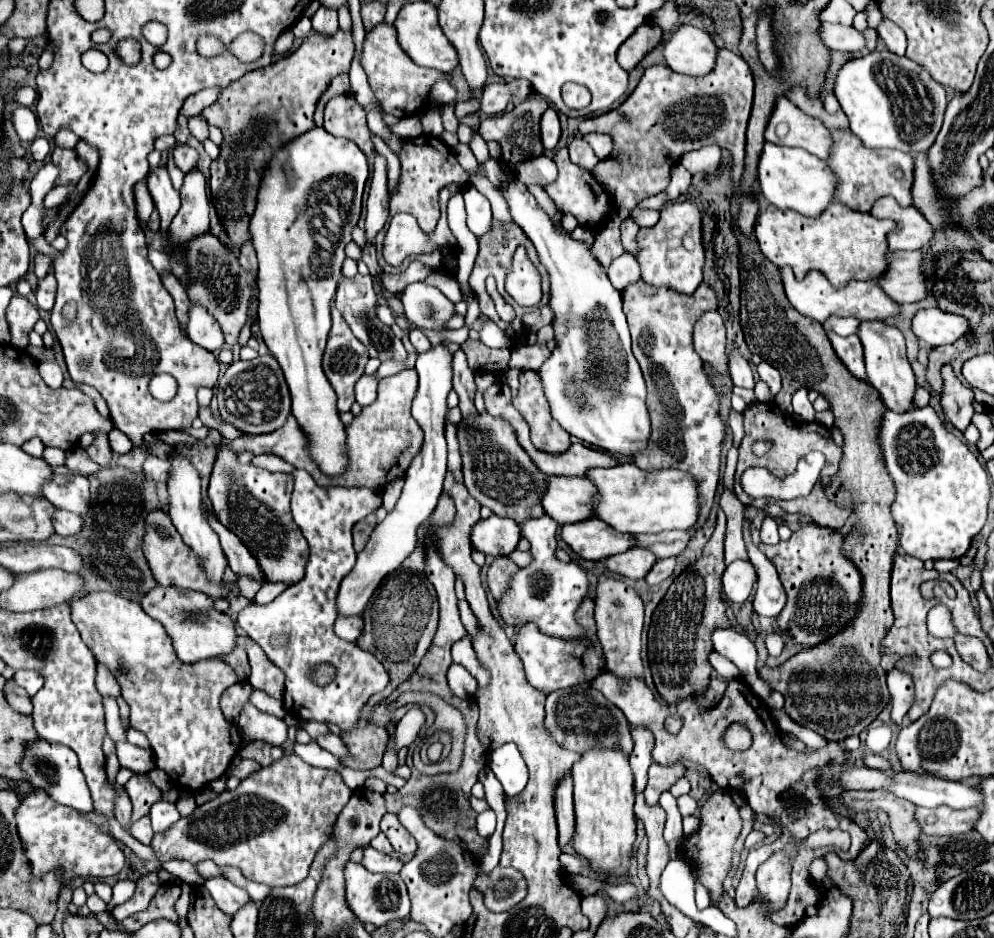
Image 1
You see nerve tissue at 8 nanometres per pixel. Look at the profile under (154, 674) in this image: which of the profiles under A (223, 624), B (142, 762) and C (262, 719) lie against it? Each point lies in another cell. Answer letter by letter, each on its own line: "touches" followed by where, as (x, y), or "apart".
A: touches (171, 639)
B: touches (154, 757)
C: touches (239, 732)

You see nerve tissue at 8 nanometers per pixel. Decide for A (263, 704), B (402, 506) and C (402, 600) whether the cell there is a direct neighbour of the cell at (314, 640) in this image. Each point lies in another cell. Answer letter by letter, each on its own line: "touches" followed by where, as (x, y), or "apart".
A: touches (283, 706)
B: touches (341, 582)
C: touches (378, 660)

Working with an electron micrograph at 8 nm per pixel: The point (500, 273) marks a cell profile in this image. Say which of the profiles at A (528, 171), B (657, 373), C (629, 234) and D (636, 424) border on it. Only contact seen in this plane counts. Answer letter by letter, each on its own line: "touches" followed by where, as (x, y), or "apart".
A: apart
B: apart
C: apart
D: touches (537, 255)

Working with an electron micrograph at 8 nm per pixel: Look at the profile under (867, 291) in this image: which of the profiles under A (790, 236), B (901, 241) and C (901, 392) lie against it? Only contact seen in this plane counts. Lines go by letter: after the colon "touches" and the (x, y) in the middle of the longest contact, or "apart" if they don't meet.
A: touches (825, 276)
B: apart
C: touches (872, 320)

